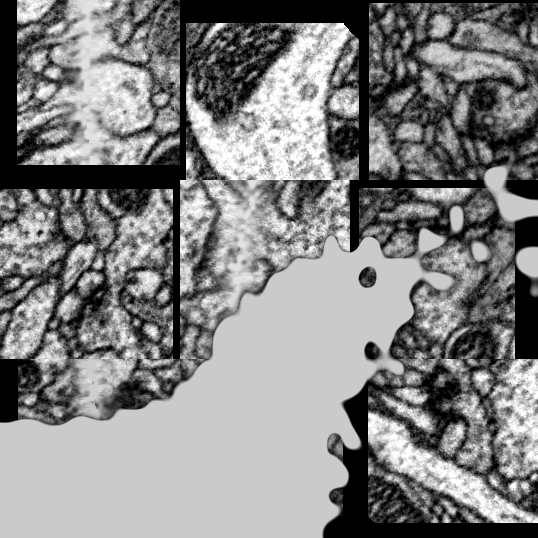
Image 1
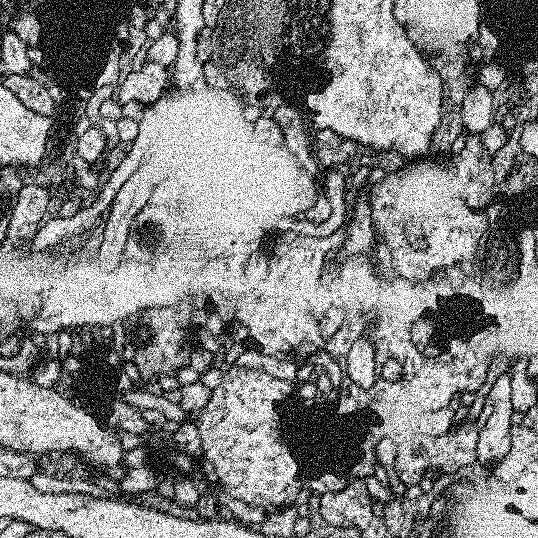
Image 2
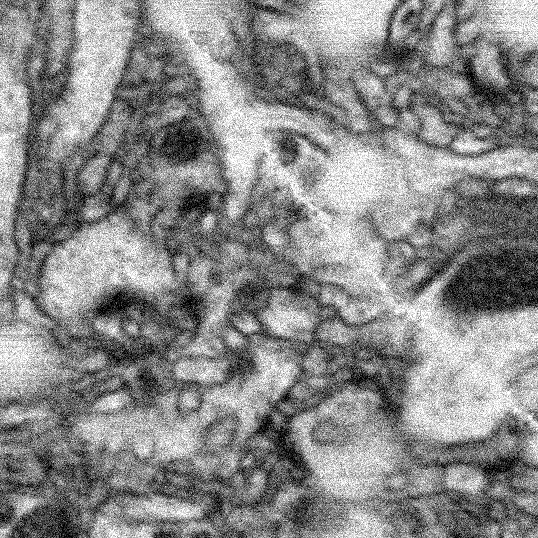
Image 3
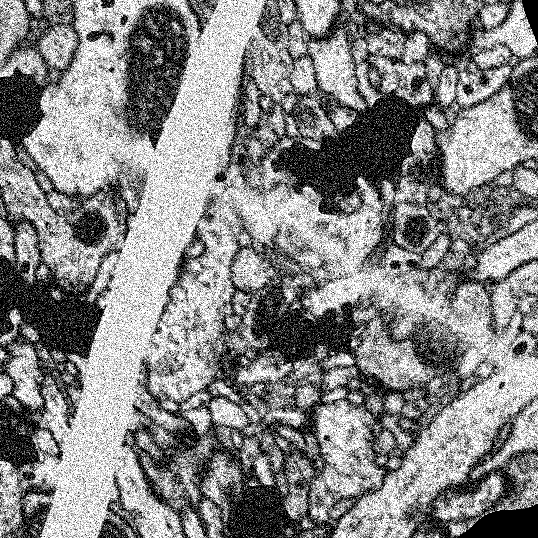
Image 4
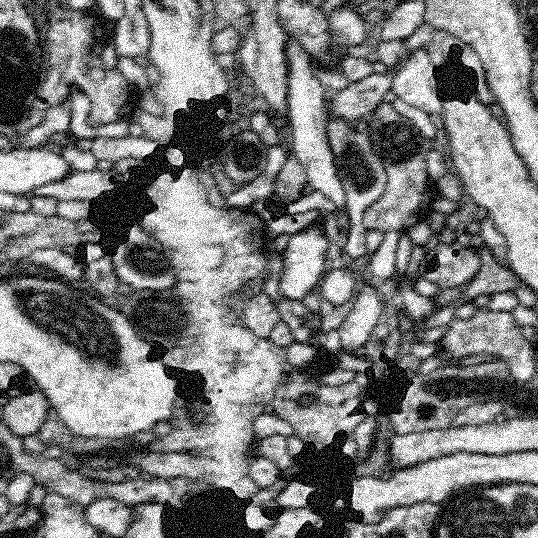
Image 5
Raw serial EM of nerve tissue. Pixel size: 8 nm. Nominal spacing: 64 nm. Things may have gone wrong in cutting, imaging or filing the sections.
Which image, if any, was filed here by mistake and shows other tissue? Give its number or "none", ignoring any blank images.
none

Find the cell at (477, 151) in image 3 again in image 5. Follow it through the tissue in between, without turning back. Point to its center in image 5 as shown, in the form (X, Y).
(113, 149)

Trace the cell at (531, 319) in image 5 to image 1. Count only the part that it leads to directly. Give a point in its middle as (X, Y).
(537, 395)

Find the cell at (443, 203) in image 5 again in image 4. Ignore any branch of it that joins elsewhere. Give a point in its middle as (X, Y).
(392, 401)

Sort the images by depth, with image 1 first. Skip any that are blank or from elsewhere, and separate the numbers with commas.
1, 2, 3, 4, 5

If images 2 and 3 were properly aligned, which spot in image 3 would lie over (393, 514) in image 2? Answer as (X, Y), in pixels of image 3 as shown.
(47, 418)

